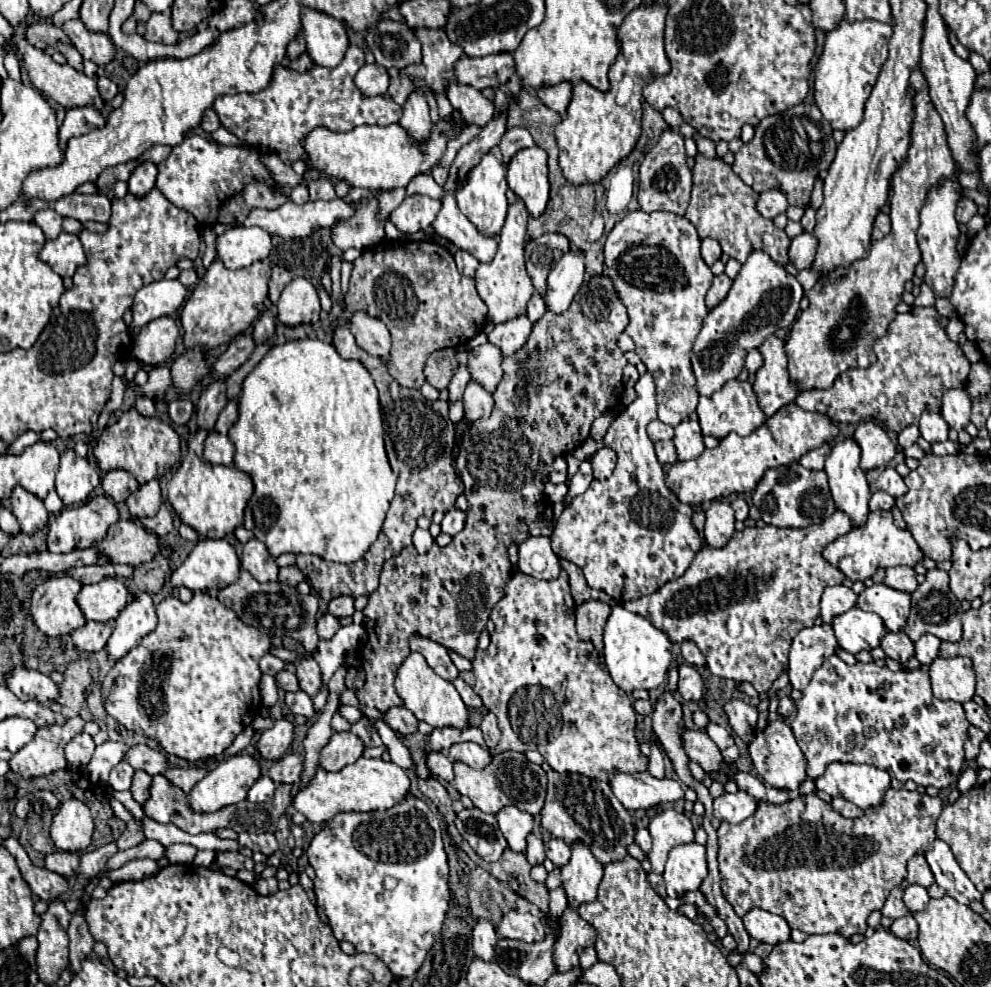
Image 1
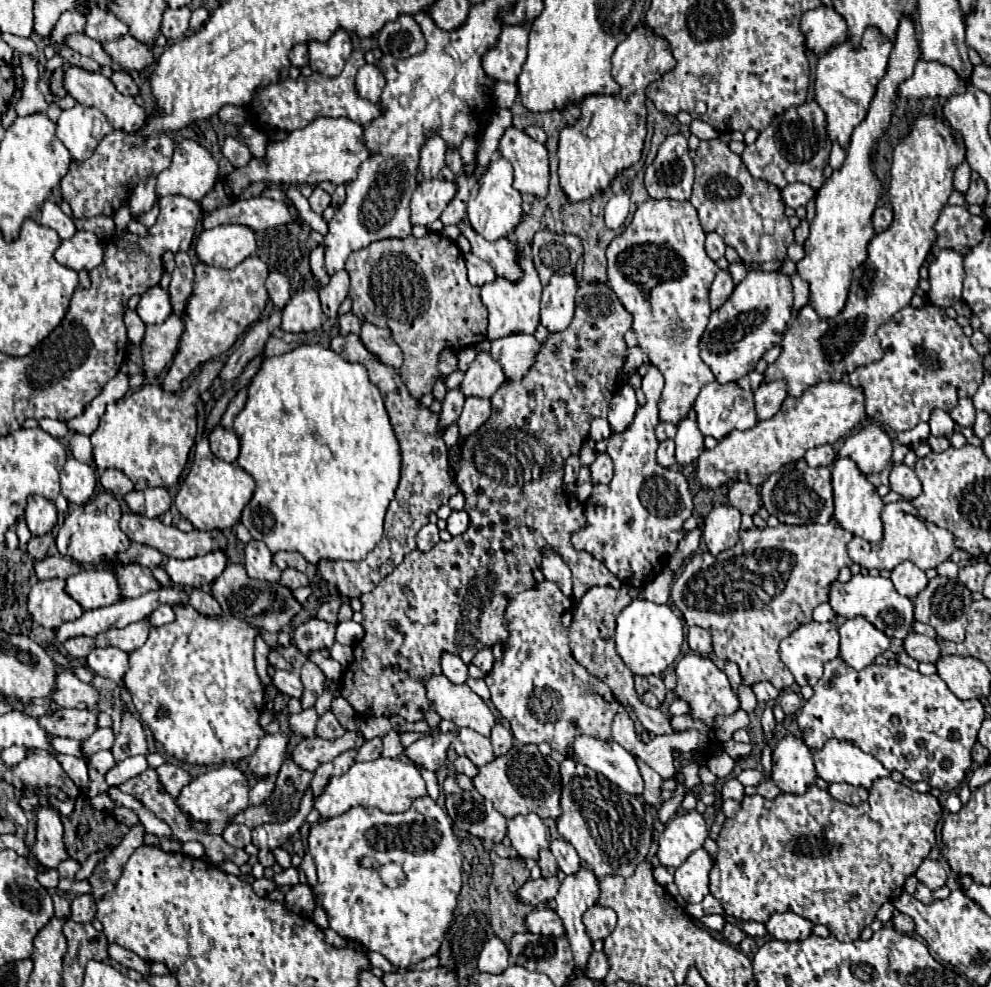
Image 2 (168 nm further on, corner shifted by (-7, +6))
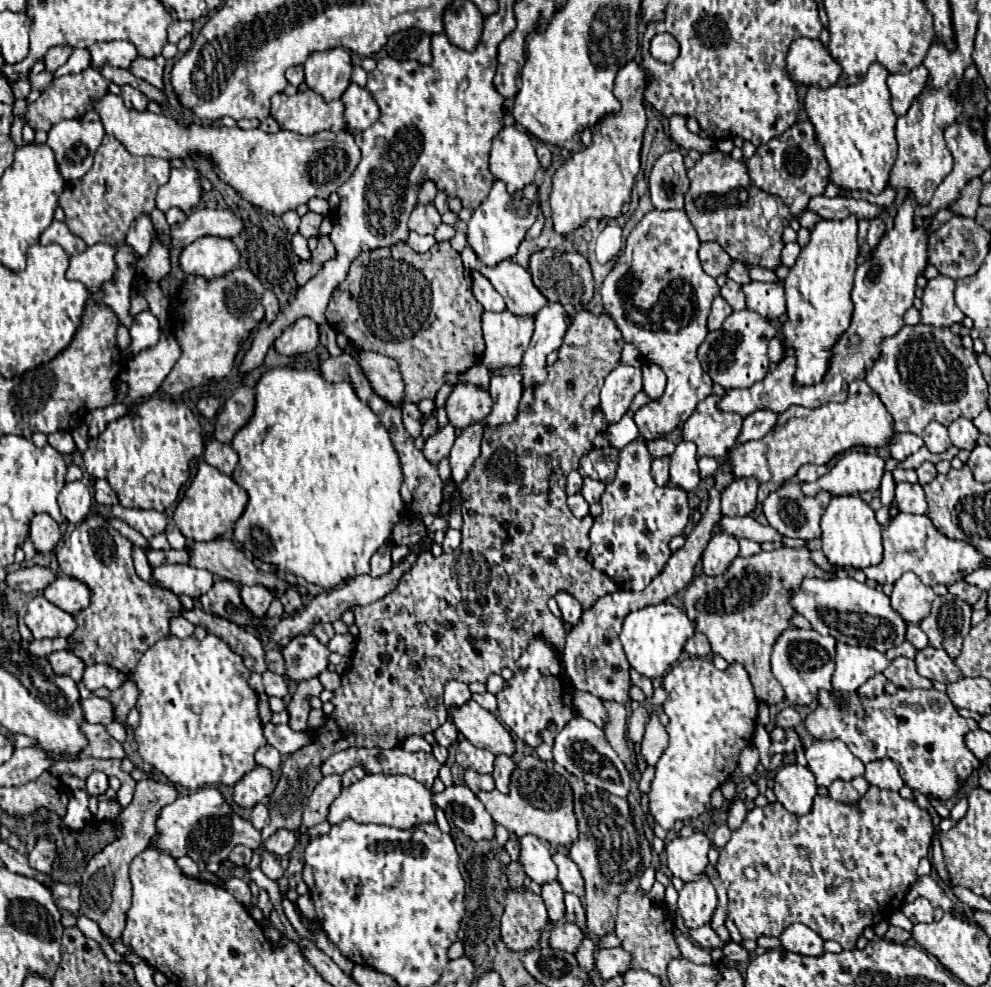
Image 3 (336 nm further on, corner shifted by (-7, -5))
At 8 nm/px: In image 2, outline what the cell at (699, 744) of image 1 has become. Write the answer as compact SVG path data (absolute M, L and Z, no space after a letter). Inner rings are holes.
M593 587L593 589L589 589L583 595L583 599L577 603L577 609L573 613L573 625L569 629L571 653L581 665L585 665L585 669L589 669L589 673L593 673L595 677L601 677L601 681L605 681L613 689L613 693L617 693L617 699L627 709L633 709L633 713L637 715L637 719L641 721L641 725L647 731L651 731L655 735L679 733L671 725L671 717L667 713L651 709L651 707L647 707L639 701L639 697L635 693L635 687L633 687L633 673L629 673L629 669L625 667L621 657L617 657L617 651L615 651L615 617L629 603L631 603L631 597L629 597L627 587L621 587L621 589Z

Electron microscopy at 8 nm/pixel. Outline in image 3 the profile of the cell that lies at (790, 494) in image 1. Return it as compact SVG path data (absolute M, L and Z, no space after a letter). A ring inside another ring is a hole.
M789 480L789 482L785 482L783 486L779 486L777 490L773 490L773 492L765 498L765 502L763 502L763 512L765 512L765 518L769 520L769 524L771 524L777 532L781 532L783 536L803 538L803 540L815 542L817 538L821 538L819 522L821 522L821 516L823 516L825 508L829 506L829 500L831 500L831 496L829 496L827 492L819 492L815 498L801 496L799 482Z

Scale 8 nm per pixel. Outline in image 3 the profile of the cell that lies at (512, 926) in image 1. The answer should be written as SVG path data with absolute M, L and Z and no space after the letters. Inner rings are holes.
M557 924L551 932L551 946L557 950L565 950L575 954L585 938L583 930L577 924Z

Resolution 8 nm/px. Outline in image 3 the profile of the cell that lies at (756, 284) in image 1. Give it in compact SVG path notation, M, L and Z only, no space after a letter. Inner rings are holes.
M747 308L733 312L719 330L707 334L697 352L699 362L715 384L721 384L723 388L749 388L749 384L763 380L769 372L767 344L775 332L777 330L771 326L771 322L761 318L757 312Z

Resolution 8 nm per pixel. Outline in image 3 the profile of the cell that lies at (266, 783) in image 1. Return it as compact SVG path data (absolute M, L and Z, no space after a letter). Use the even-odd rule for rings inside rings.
M257 804L257 806L251 810L251 824L253 824L257 830L261 830L263 826L269 824L269 812L267 812L267 808L265 808L263 804Z

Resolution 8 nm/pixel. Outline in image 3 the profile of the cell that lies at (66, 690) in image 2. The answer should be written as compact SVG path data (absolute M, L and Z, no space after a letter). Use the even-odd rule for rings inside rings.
M91 696L87 700L81 700L83 712L85 712L85 720L87 722L97 722L97 724L111 724L115 720L115 708L107 698L97 698Z

